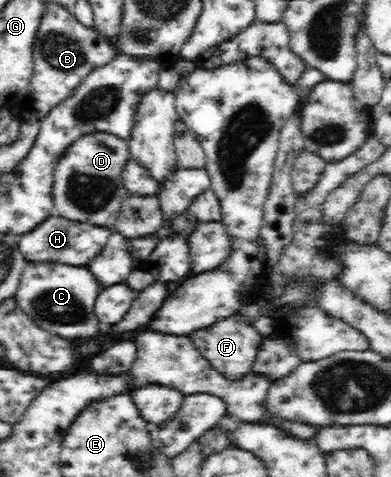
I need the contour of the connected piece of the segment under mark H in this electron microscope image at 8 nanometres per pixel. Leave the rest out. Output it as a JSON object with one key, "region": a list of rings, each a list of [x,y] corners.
{"region":[[[58,215],[46,218],[38,227],[19,237],[19,248],[30,263],[53,263],[54,261],[66,265],[86,266],[88,260],[100,253],[112,228],[89,225],[82,221],[70,221],[69,218]]]}

